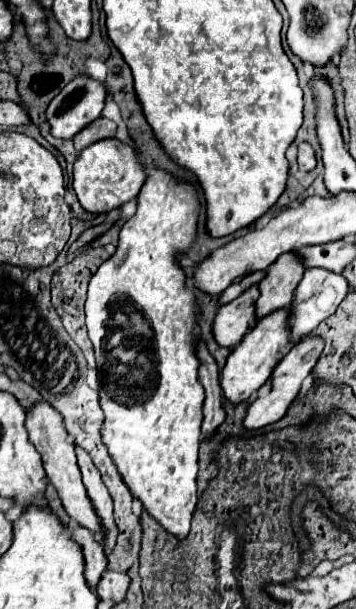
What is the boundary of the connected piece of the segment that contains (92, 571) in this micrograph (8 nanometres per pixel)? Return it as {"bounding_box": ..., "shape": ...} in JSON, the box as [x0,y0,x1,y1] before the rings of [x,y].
{"bounding_box":[72,528,108,592],"shape":[[[74,528],[72,530],[74,540],[82,544],[84,548],[84,560],[86,560],[86,580],[90,584],[90,590],[94,592],[104,570],[108,568],[108,558],[104,552],[104,546],[94,538],[94,534],[88,528]]]}

